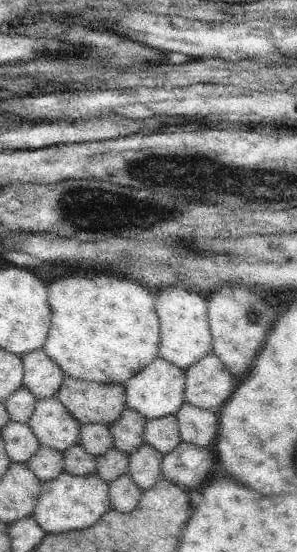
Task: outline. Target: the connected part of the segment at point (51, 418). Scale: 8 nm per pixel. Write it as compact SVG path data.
M57 395L37 400L28 424L39 439L40 446L64 453L80 442L81 424L59 402Z

